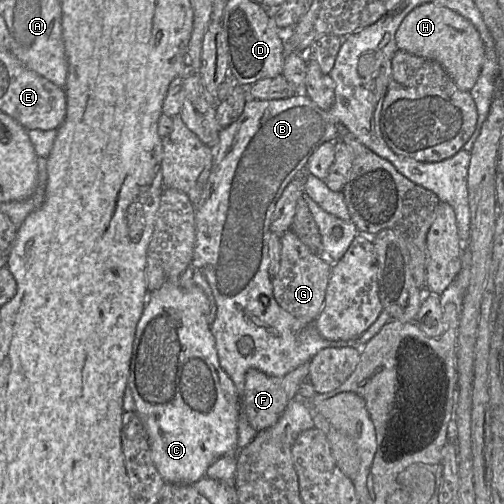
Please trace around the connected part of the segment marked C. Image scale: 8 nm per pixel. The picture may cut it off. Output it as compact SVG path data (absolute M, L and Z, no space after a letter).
M168 281L161 288L149 292L146 305L136 327L136 336L133 342L133 352L130 362L128 386L130 387L135 403L135 412L141 419L151 450L153 463L166 483L173 484L194 484L202 479L208 467L218 458L237 453L238 447L238 421L240 417L240 395L228 374L222 369L219 363L215 338L207 318L210 312L210 303L200 287L193 287L190 290L183 290L177 281Z

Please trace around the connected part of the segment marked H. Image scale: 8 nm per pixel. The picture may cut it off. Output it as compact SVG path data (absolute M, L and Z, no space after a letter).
M432 2L416 6L404 17L395 41L399 50L439 63L462 91L469 91L474 85L486 53L479 31L467 18Z

